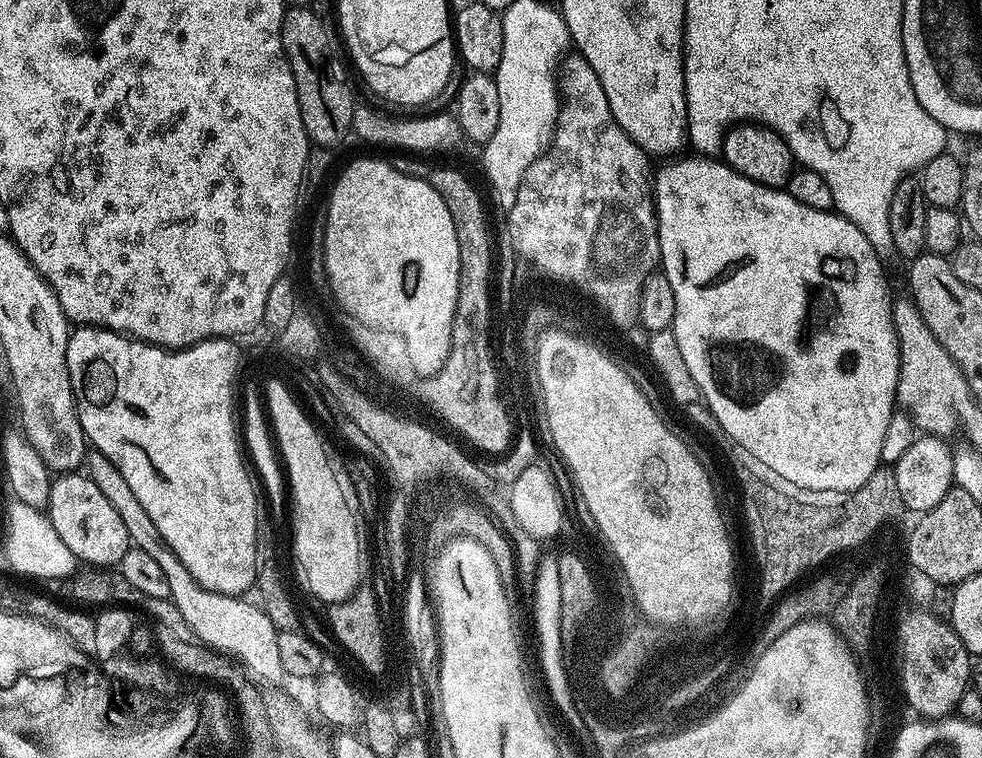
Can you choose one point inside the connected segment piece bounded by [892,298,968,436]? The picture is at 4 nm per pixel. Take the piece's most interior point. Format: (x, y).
(928, 378)

